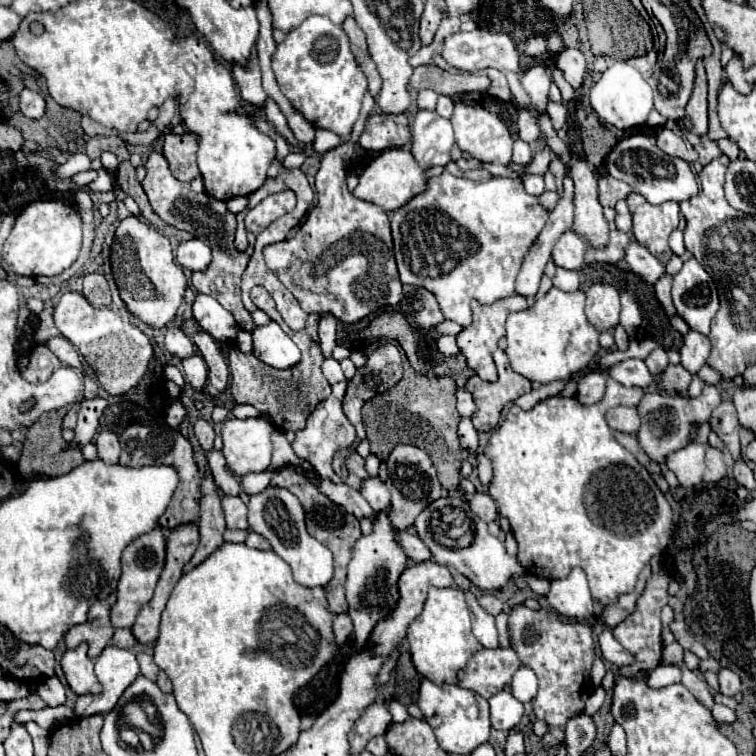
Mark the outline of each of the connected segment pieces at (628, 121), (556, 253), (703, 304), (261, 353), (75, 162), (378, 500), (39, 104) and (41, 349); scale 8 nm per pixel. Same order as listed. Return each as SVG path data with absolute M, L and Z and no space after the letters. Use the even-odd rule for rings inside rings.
M618 60L592 86L592 90L590 90L590 104L592 104L592 108L598 114L598 118L604 124L610 124L610 126L626 130L626 128L644 124L648 114L652 112L652 108L654 108L652 86L642 78L642 74L634 66L630 66L626 60Z
M564 232L552 250L552 260L558 268L580 270L584 264L586 242L576 232Z
M696 258L686 260L682 270L674 276L672 300L678 316L682 316L692 330L706 336L710 334L710 320L720 308L718 290Z
M274 320L266 326L256 326L252 330L252 340L252 354L272 368L290 368L300 360L298 346Z
M74 154L74 156L70 156L70 160L66 164L56 168L56 178L64 180L68 176L82 172L82 170L90 170L90 164L92 164L92 160L86 154Z
M374 476L374 478L366 478L362 488L360 488L360 494L366 498L366 502L378 512L378 510L384 510L386 506L390 506L390 492L386 488L386 484Z
M24 88L22 94L20 94L20 112L26 116L26 118L42 118L44 112L46 112L46 102L42 98L40 92L36 90L28 90Z
M34 346L30 354L30 366L22 370L22 376L32 384L46 382L58 368L62 368L62 362L44 346Z

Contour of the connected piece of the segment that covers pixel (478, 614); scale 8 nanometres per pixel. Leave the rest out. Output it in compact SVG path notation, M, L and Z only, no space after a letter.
M466 592L466 602L468 602L468 608L470 608L470 616L472 616L474 636L480 640L480 644L484 648L498 648L500 642L498 642L498 630L496 630L494 616L480 608L480 604L476 602L472 592Z

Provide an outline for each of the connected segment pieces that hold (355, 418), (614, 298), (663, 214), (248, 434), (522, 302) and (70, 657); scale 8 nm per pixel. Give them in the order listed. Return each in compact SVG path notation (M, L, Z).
M382 344L378 350L368 354L368 360L358 368L356 376L348 382L344 396L344 414L358 432L358 440L364 438L364 426L360 420L360 410L366 400L386 392L402 378L402 358L396 344Z
M596 282L586 290L586 316L588 322L598 330L608 330L618 324L620 298L612 284Z
M630 194L626 198L634 222L634 238L646 246L662 264L668 264L672 250L668 246L670 234L678 228L680 206L678 202L664 202L652 206L640 194Z
M230 418L222 424L222 454L236 476L262 472L272 460L272 426L262 418Z
M514 294L514 296L510 296L510 298L504 298L504 300L486 304L486 306L482 306L480 302L474 302L474 304L472 304L474 322L472 322L470 326L466 326L466 328L458 334L458 346L460 346L460 352L466 356L468 366L470 366L482 380L494 382L494 380L498 378L496 366L494 366L494 360L492 360L492 354L494 354L494 350L496 350L496 346L498 346L498 340L504 336L506 316L508 316L512 310L526 310L526 308L528 308L528 300L522 298L520 294Z
M82 642L78 648L68 650L62 658L62 670L68 680L68 686L74 694L98 694L102 690L102 684L98 682L94 674L94 662L86 656L86 642Z

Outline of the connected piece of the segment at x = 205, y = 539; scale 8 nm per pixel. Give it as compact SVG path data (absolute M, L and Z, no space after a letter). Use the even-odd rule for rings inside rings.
M204 472L202 478L202 500L200 500L200 546L196 550L196 554L192 556L190 564L186 564L186 572L196 568L196 564L202 564L212 552L216 552L222 544L224 544L224 530L226 530L226 522L224 522L224 512L220 506L220 496L218 496L218 486L212 478L210 472Z

